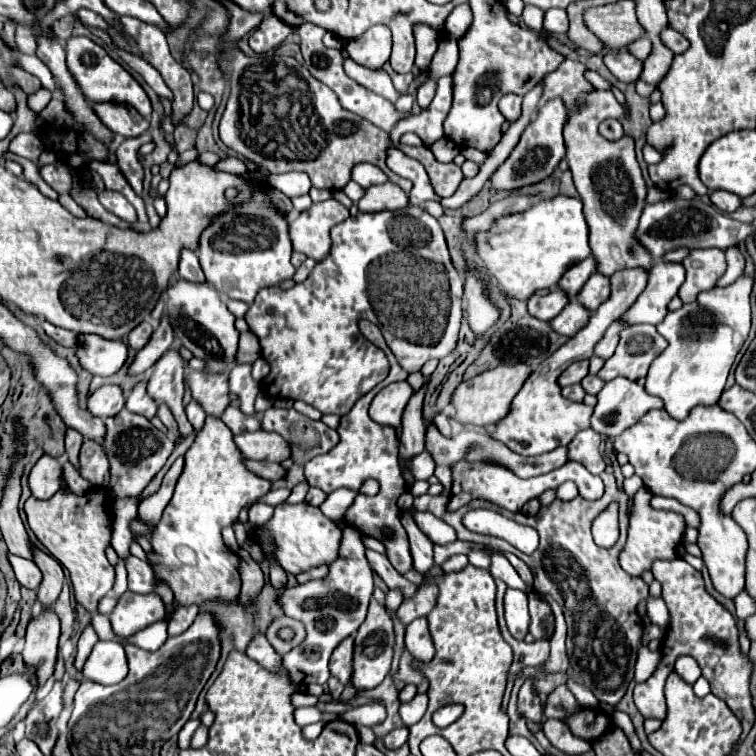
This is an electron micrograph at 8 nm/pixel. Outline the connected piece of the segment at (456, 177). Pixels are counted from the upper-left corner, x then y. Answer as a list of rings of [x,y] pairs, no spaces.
[[[406,146],[404,152],[408,152],[408,156],[416,158],[416,160],[420,160],[424,164],[436,194],[442,196],[442,198],[452,196],[454,190],[458,188],[458,184],[464,178],[460,166],[456,166],[454,162],[448,162],[448,164],[438,162],[428,146]]]

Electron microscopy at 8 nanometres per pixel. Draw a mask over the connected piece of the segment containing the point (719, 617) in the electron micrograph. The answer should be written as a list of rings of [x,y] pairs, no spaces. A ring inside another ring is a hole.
[[[676,558],[676,560],[656,560],[652,564],[652,574],[662,584],[662,598],[666,602],[668,610],[670,610],[670,616],[672,616],[672,622],[670,622],[670,628],[668,628],[668,634],[666,634],[666,646],[668,646],[668,650],[674,652],[674,654],[690,654],[698,662],[702,674],[706,676],[706,680],[712,686],[712,694],[718,696],[718,698],[722,698],[730,706],[730,710],[740,718],[742,728],[744,728],[742,738],[740,738],[740,742],[742,742],[744,736],[750,732],[752,722],[754,722],[754,708],[752,708],[752,700],[750,700],[750,692],[748,692],[748,680],[750,680],[752,664],[746,662],[746,656],[740,654],[740,648],[738,648],[738,626],[736,626],[732,614],[722,604],[718,604],[704,590],[702,574],[698,570],[694,570],[682,558]]]

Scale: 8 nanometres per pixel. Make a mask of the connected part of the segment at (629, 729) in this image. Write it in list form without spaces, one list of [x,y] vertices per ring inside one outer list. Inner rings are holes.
[[[614,711],[612,719],[613,719],[613,724],[615,724],[615,726],[618,726],[624,731],[632,748],[634,748],[638,752],[641,752],[643,748],[635,732],[635,729],[630,717],[624,712]]]

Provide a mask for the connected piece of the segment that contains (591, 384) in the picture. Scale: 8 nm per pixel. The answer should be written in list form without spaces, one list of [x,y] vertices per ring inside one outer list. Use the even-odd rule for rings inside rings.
[[[588,374],[580,384],[582,384],[582,388],[584,388],[588,394],[598,394],[598,392],[602,390],[602,386],[604,386],[604,382],[602,382],[598,376],[592,376],[592,374]]]

